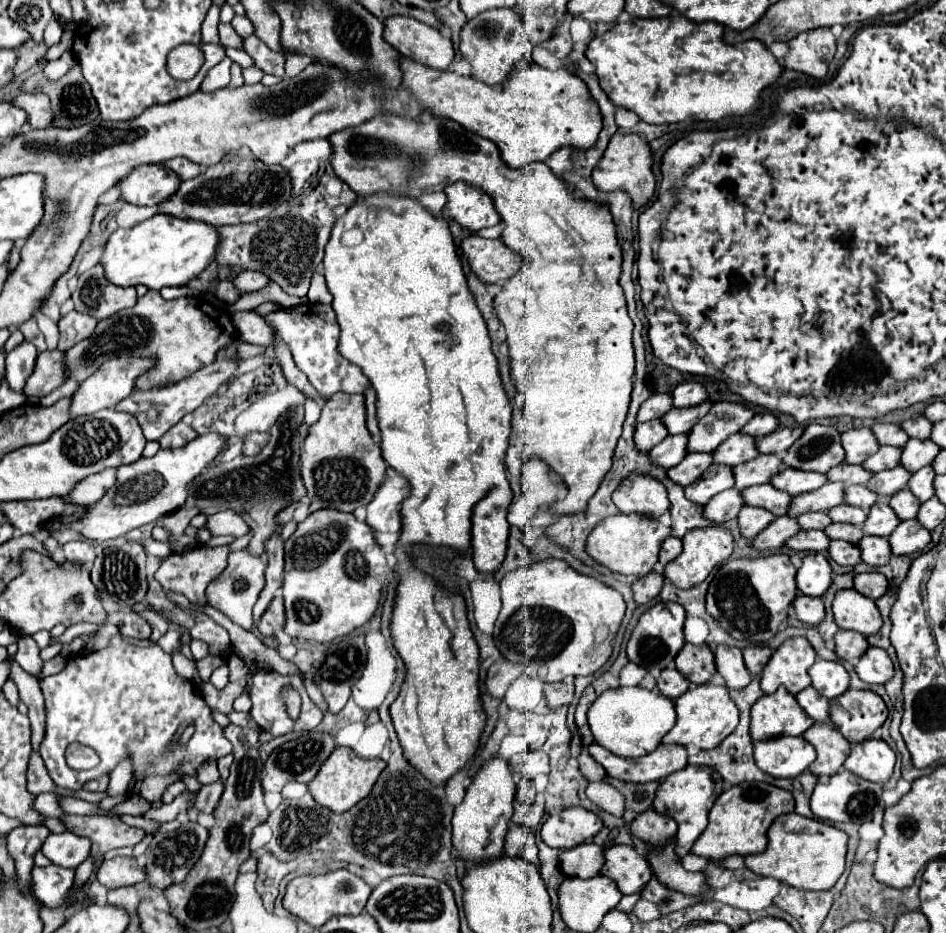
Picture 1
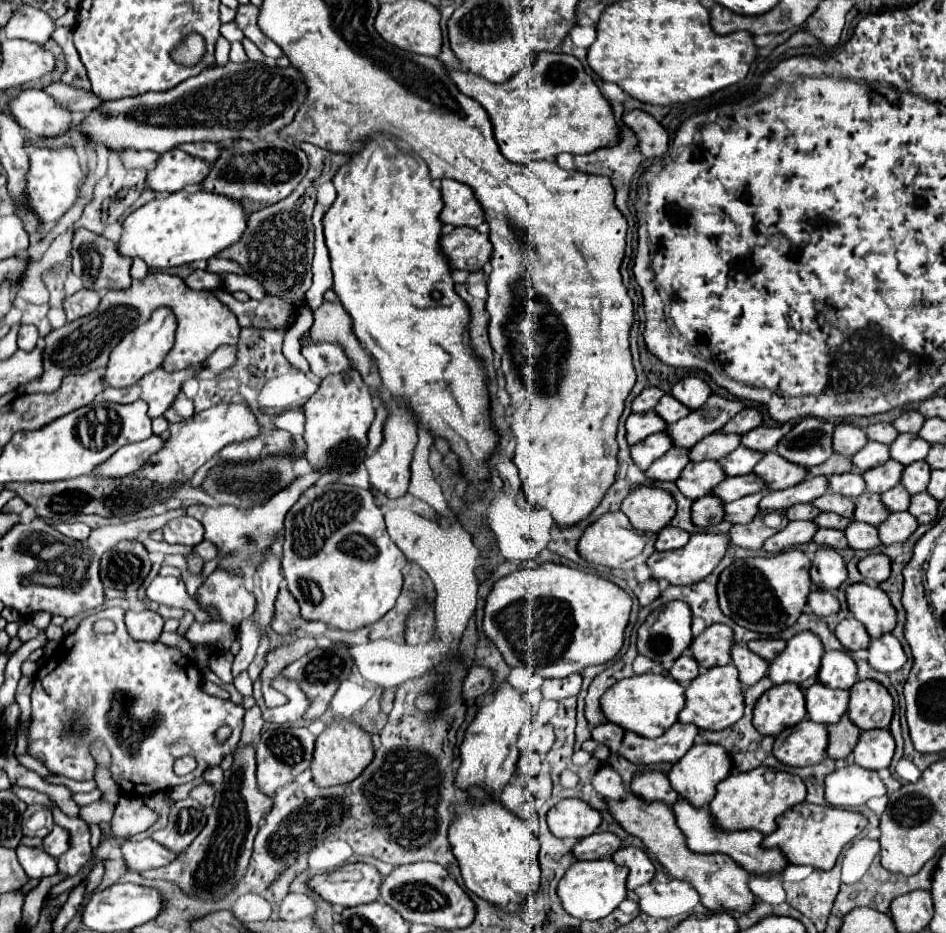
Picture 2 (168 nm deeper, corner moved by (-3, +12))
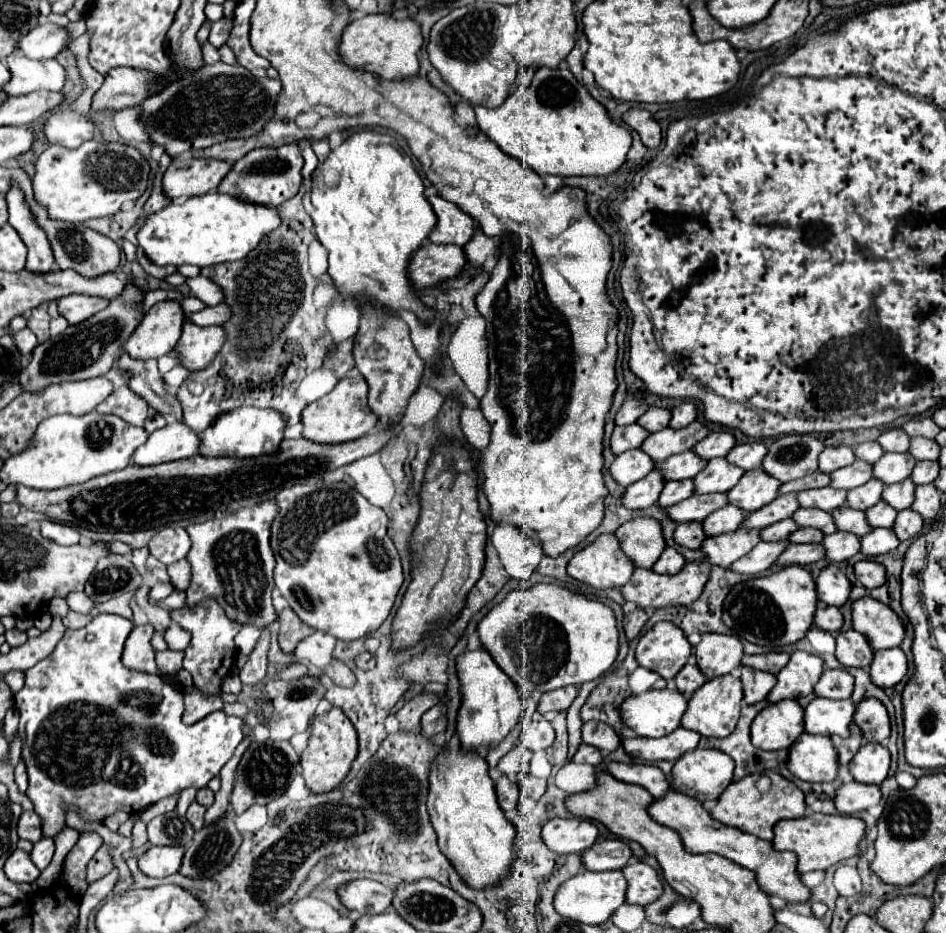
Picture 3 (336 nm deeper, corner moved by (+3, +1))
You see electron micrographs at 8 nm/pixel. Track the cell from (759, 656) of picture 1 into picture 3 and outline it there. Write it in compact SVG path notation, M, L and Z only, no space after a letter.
M770 652L770 654L758 654L758 656L744 656L742 664L750 666L754 670L778 674L786 664L788 664L790 654L786 652Z

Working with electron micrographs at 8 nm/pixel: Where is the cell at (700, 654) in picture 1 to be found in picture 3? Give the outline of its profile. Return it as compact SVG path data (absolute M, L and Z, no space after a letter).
M702 634L702 642L696 646L698 668L710 680L738 668L742 656L742 642L730 634Z

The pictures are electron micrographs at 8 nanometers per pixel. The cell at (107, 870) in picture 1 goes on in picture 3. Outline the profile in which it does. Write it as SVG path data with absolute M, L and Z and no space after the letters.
M152 846L146 854L140 856L138 864L146 876L164 878L176 874L182 864L184 846Z

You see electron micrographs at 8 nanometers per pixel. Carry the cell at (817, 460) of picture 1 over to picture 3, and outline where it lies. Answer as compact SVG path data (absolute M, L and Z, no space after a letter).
M790 434L774 440L768 448L766 458L762 460L762 470L780 482L790 482L814 474L818 470L818 454L824 450L824 444L812 434Z

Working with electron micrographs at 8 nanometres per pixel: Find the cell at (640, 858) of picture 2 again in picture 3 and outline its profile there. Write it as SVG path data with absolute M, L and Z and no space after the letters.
M632 862L622 872L628 882L628 890L626 890L628 904L648 906L662 896L664 886L658 872L652 866L642 862Z

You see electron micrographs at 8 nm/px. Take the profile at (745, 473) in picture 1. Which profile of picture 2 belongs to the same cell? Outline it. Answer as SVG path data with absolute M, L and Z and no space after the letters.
M740 445L736 451L732 451L728 457L722 459L722 469L728 477L748 475L762 457L764 457L764 453L752 451L752 449L746 449Z

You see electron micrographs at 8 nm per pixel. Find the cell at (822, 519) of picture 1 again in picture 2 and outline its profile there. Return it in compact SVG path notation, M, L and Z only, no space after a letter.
M802 503L802 505L792 505L786 515L790 521L794 519L816 519L816 515L820 515L822 511L818 507L812 507L812 503Z

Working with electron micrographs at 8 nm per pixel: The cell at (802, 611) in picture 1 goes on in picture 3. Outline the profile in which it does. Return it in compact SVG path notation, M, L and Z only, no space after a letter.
M818 606L816 610L816 618L814 618L816 626L828 632L840 632L844 626L844 616L840 612L840 608L836 606Z

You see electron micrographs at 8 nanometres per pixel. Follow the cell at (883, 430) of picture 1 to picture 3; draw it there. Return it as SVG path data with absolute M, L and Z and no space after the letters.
M864 442L864 444L860 444L856 450L854 450L854 454L856 454L856 458L858 460L864 460L864 462L876 462L884 452L882 452L882 448L878 446L878 442Z

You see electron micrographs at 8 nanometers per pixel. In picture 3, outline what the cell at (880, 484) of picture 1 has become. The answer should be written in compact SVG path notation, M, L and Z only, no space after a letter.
M872 478L864 486L858 486L858 488L854 488L854 490L848 492L846 506L864 512L864 510L868 510L870 506L874 506L880 500L882 490L884 490L884 484L880 480L876 480L876 478Z

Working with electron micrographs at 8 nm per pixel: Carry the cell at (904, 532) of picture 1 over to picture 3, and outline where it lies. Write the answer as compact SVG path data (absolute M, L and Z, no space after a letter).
M874 528L870 534L860 538L860 552L870 558L870 556L892 552L896 550L898 544L900 542L892 528Z

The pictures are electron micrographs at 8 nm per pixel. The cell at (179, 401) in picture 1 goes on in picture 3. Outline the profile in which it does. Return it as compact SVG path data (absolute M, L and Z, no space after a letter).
M122 386L114 390L104 402L96 406L96 412L102 414L114 414L126 420L132 426L144 426L144 420L148 416L148 404L144 398L136 396L128 386Z

